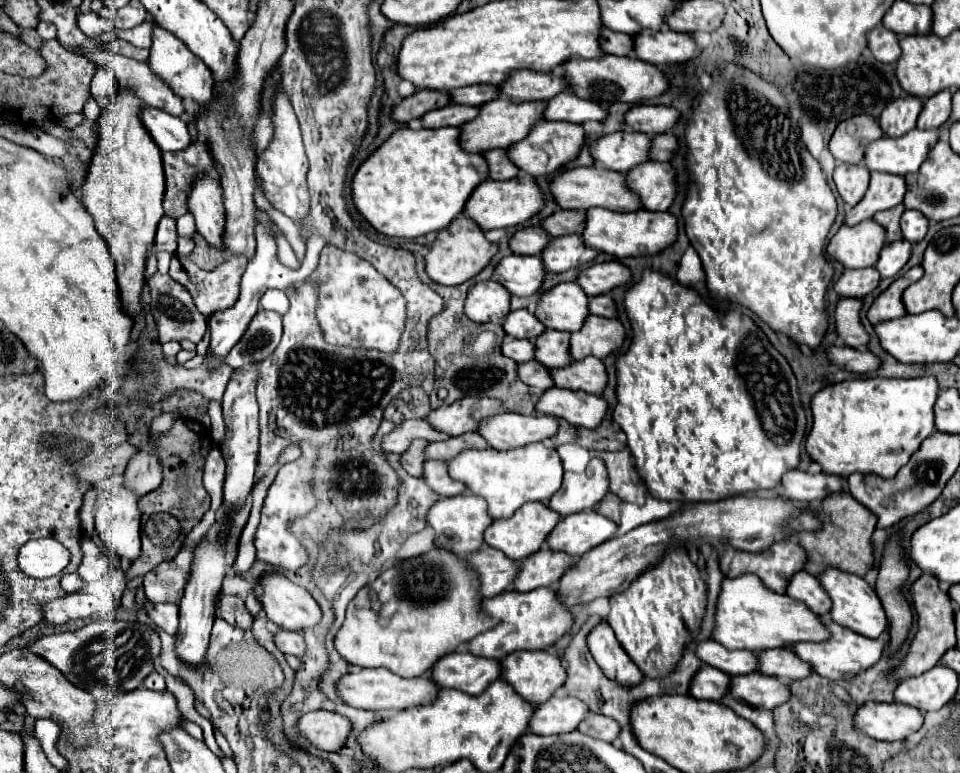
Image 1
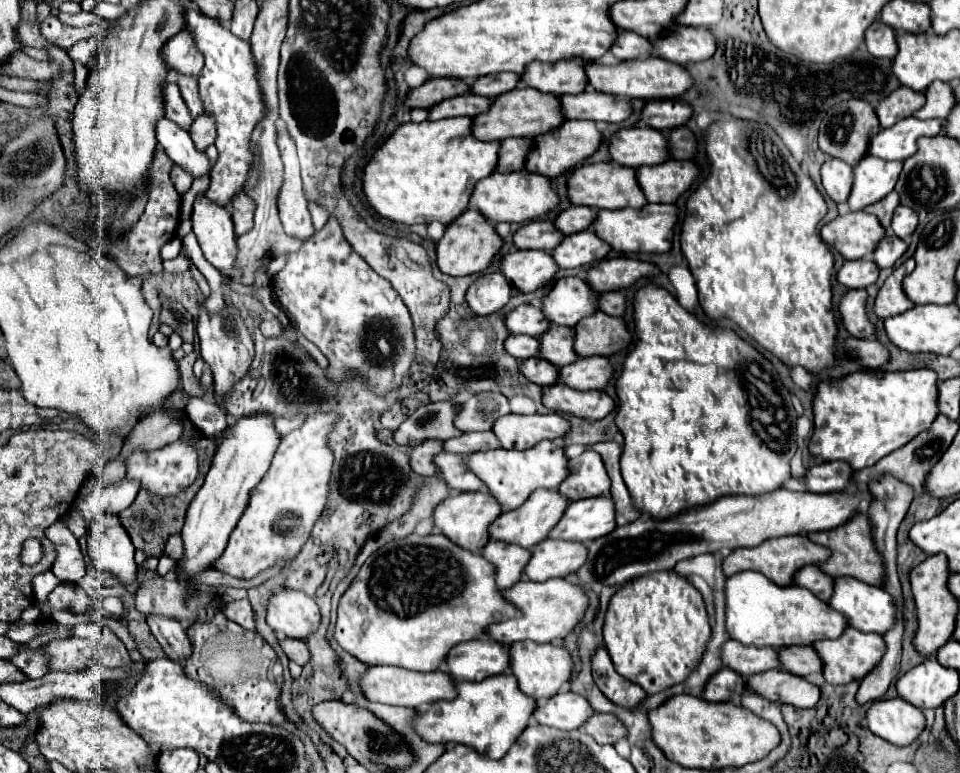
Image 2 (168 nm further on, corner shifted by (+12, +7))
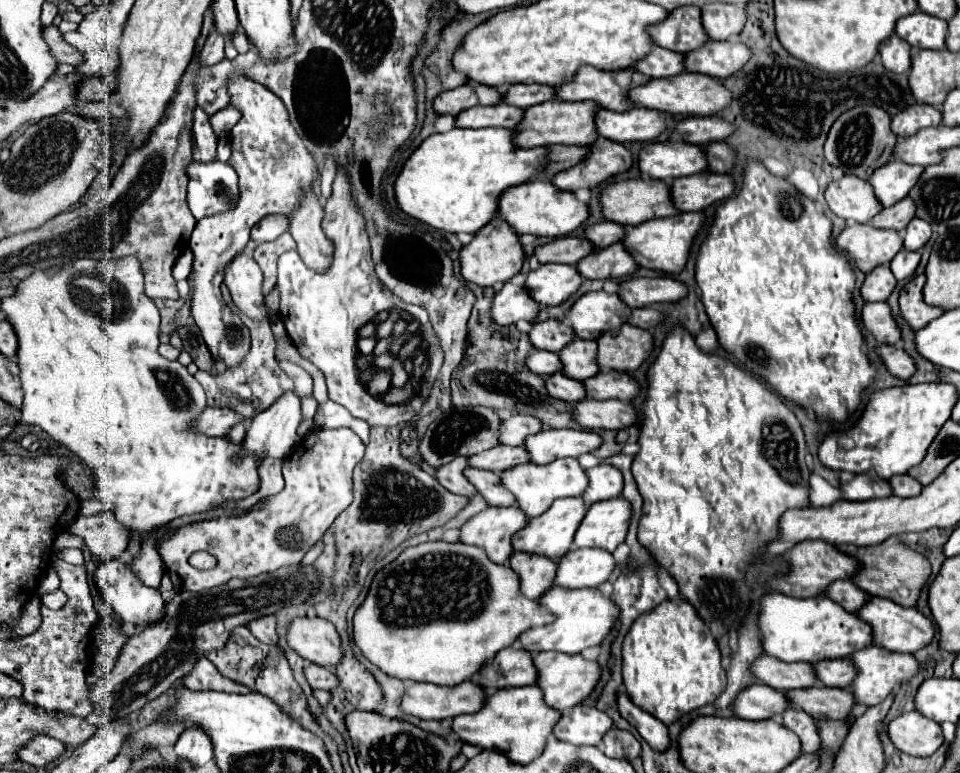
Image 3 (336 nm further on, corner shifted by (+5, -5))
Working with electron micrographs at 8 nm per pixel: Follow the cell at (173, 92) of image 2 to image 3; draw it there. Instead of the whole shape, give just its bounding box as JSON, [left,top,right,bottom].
[193,107,217,161]

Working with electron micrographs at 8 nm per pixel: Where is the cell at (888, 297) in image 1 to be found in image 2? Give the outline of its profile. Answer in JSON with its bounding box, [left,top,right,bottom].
[874,259,914,319]

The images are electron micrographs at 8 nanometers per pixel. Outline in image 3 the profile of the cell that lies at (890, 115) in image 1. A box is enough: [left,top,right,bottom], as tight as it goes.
[891,103,941,139]

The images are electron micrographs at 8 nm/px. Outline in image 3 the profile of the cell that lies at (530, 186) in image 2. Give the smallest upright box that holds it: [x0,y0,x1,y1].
[497,181,589,239]

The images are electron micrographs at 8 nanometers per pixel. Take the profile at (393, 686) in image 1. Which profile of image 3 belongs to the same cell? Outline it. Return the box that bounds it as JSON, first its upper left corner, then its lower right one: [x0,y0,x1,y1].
[401,681,485,719]

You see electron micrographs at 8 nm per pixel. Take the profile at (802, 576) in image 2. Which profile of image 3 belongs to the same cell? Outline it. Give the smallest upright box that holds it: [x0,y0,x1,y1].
[825,579,869,613]

